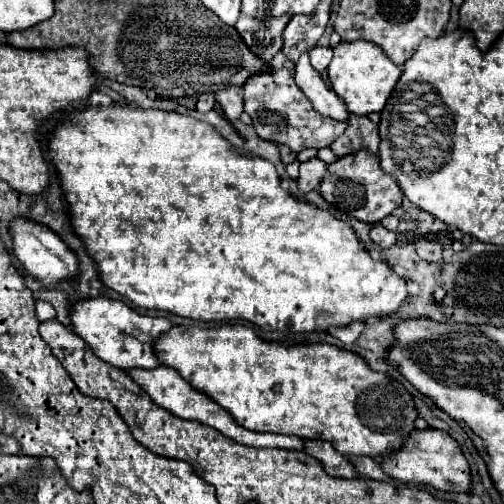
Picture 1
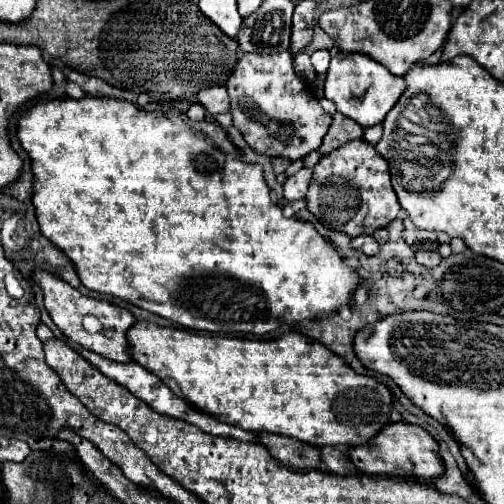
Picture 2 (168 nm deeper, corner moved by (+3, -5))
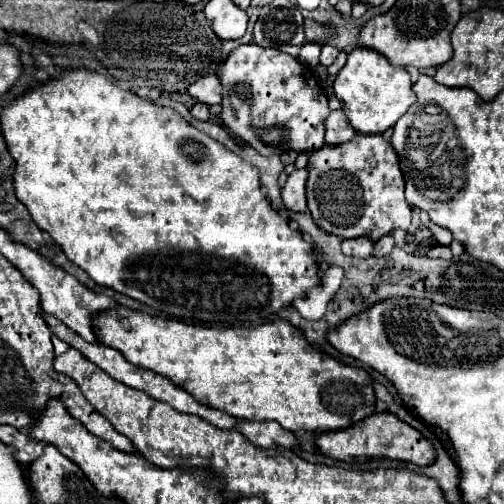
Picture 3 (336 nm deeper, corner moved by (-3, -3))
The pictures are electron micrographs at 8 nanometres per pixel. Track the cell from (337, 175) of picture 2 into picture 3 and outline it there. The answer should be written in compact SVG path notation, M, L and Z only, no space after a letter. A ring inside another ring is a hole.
M356 134L346 144L324 144L308 154L306 202L318 228L340 238L366 236L378 242L394 228L408 228L412 206L404 198L404 176L396 150L380 134Z

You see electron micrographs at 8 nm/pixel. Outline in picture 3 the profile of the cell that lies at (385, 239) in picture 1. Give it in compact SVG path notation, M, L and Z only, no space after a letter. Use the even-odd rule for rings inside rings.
M350 238L342 240L342 252L346 256L356 256L356 258L368 258L372 256L372 242L368 238Z

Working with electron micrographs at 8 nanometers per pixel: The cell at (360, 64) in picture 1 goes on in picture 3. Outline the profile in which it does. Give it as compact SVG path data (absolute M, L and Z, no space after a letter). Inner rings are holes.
M354 48L348 54L346 66L334 80L334 96L342 102L342 110L358 134L382 134L416 102L410 74L388 64L386 56L368 48Z

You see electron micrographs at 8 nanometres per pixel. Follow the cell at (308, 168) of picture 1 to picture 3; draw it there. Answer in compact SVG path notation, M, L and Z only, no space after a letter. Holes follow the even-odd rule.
M294 170L280 192L282 204L292 212L306 212L306 194L304 194L306 178L308 178L306 170Z

